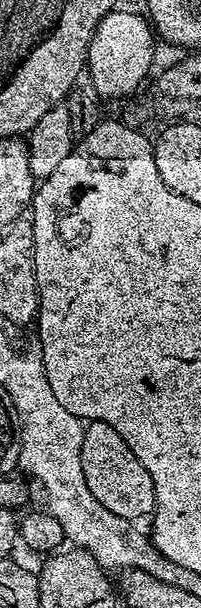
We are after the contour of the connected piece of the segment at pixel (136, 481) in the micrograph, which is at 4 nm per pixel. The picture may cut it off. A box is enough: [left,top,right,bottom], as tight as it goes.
[81,422,154,521]

